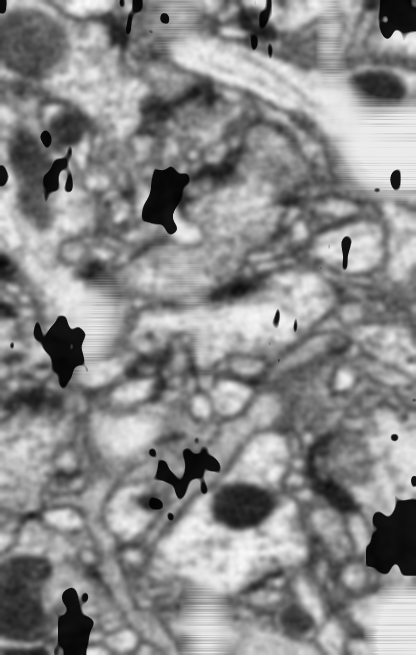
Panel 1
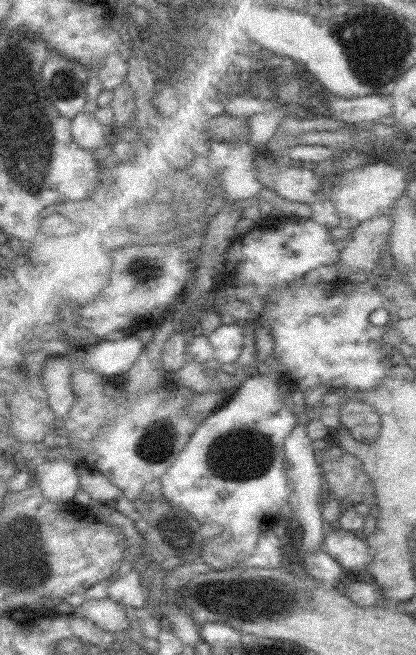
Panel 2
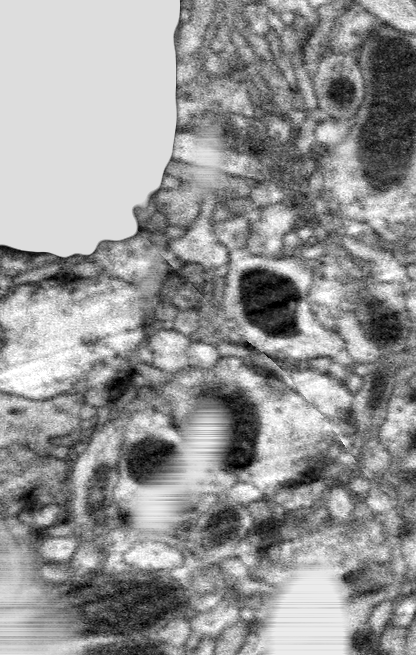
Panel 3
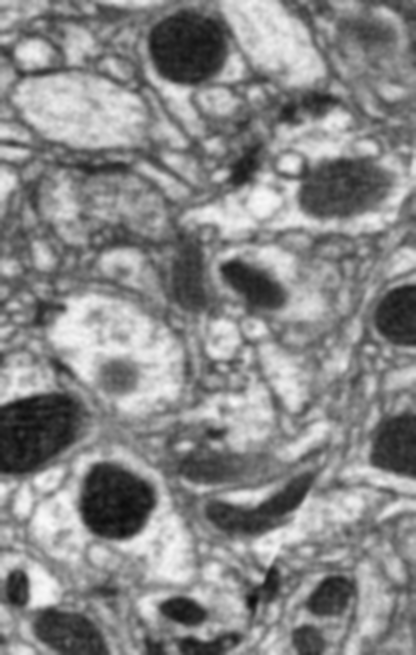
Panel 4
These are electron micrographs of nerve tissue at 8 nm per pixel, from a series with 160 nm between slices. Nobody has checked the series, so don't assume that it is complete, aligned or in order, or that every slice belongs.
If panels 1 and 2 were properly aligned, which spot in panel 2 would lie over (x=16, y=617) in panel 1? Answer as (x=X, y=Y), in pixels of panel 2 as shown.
(x=20, y=570)

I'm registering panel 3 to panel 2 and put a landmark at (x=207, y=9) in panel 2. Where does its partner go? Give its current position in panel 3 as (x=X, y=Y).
(x=206, y=21)

